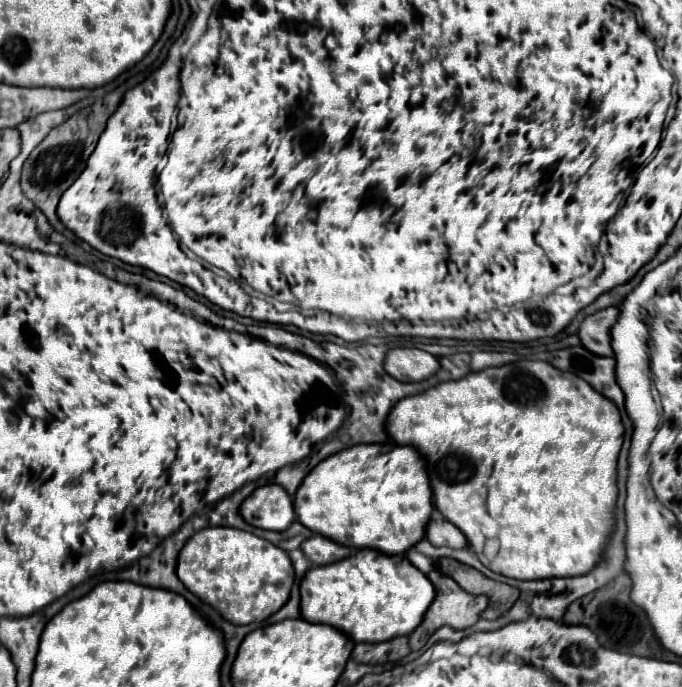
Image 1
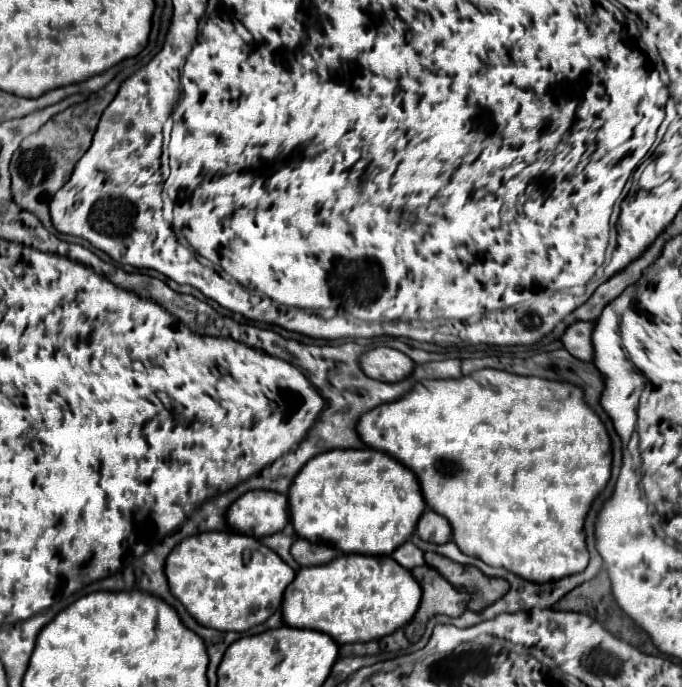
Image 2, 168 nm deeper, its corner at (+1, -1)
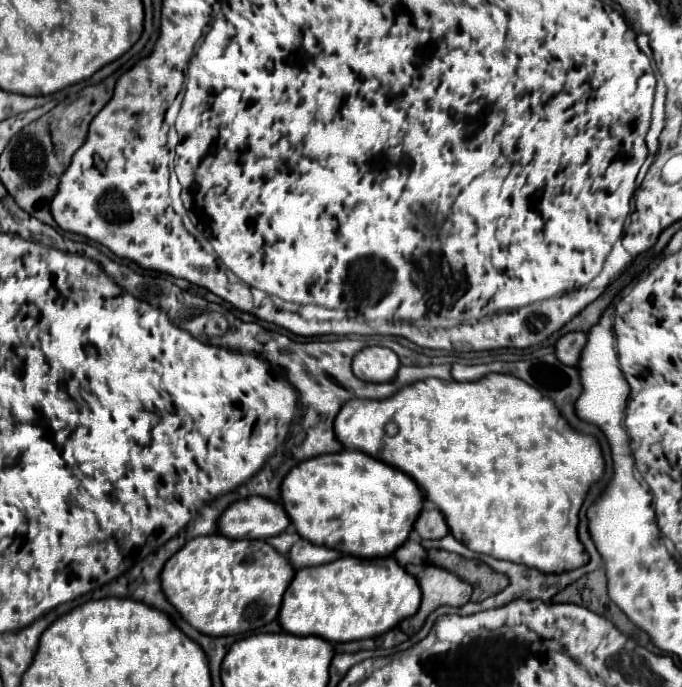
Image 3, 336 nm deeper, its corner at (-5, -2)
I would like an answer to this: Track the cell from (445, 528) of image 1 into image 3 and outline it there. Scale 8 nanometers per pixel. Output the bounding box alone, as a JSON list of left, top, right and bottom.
[414,507,450,539]

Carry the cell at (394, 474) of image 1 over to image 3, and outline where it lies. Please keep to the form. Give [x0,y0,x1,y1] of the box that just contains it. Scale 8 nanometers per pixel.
[282,449,424,557]

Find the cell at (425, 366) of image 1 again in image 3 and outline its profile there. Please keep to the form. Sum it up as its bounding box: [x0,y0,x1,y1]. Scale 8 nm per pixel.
[352,347,400,383]

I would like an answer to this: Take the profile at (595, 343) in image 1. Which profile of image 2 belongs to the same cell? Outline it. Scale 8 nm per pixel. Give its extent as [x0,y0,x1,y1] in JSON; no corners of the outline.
[560,322,592,362]

